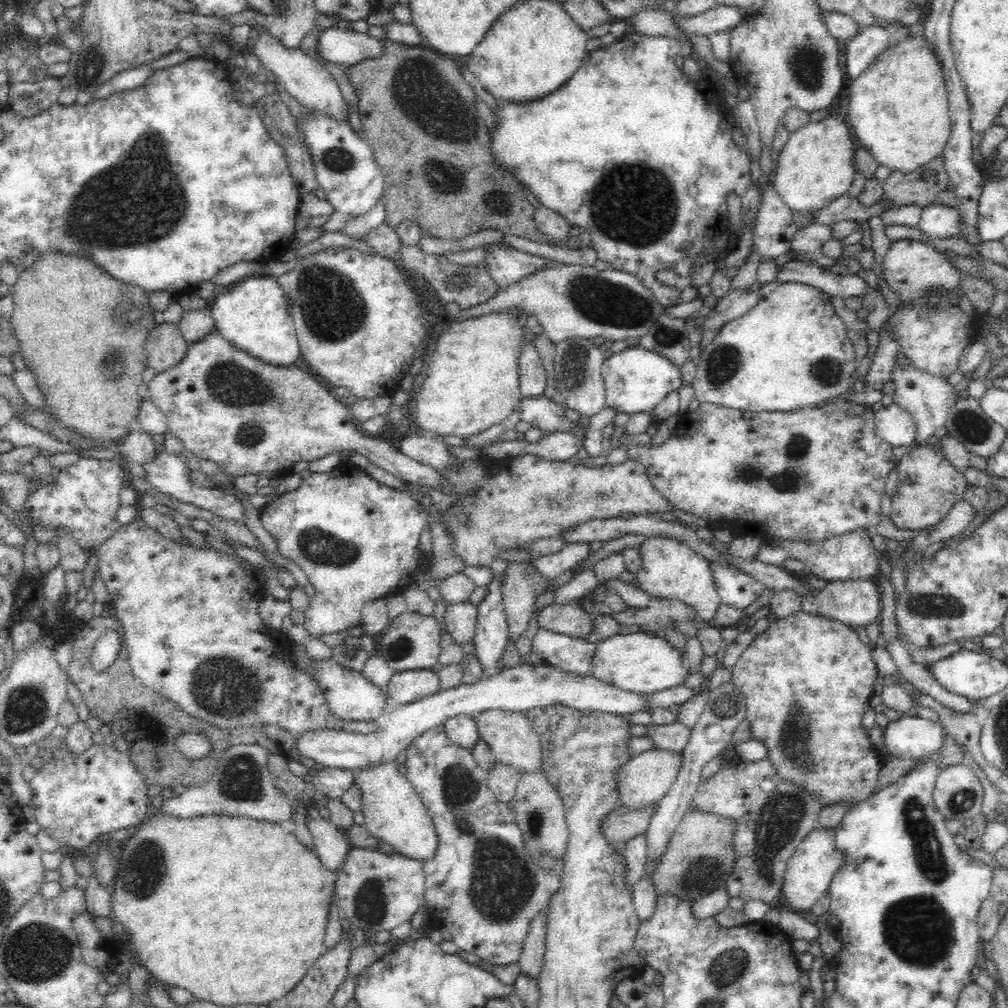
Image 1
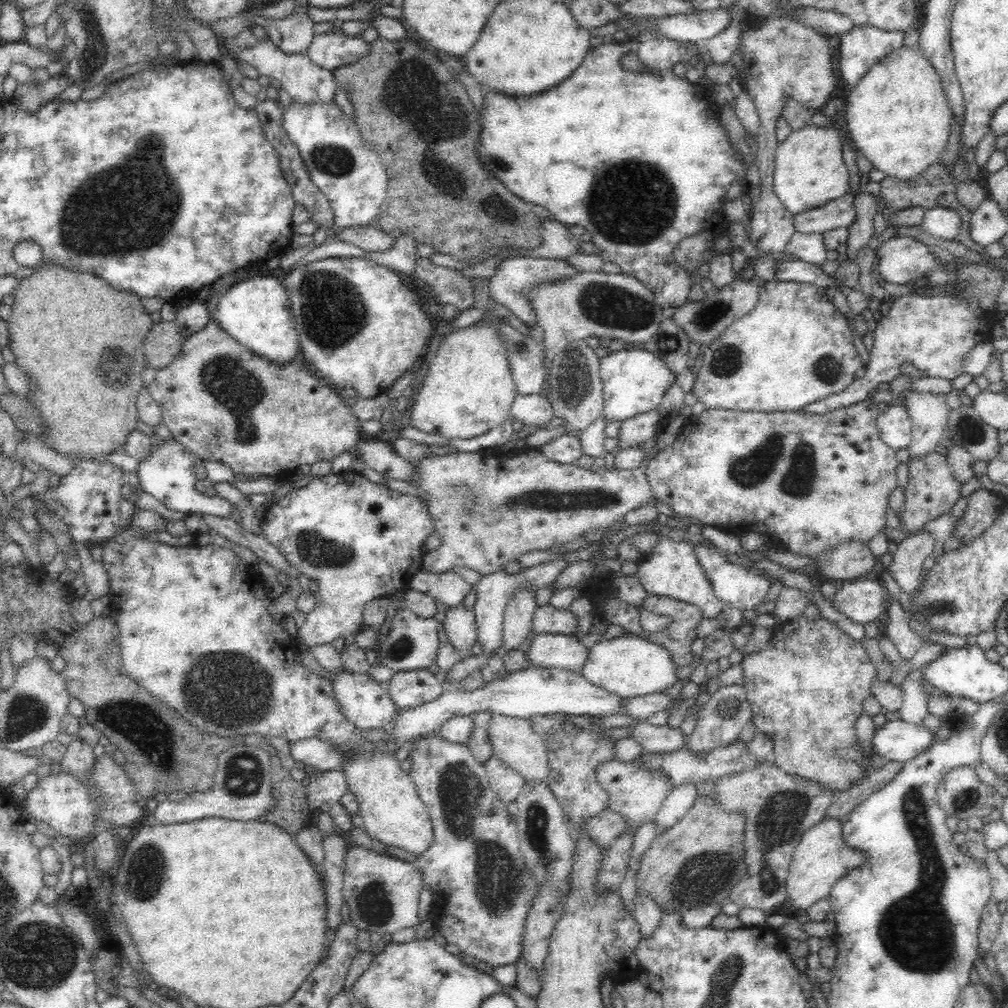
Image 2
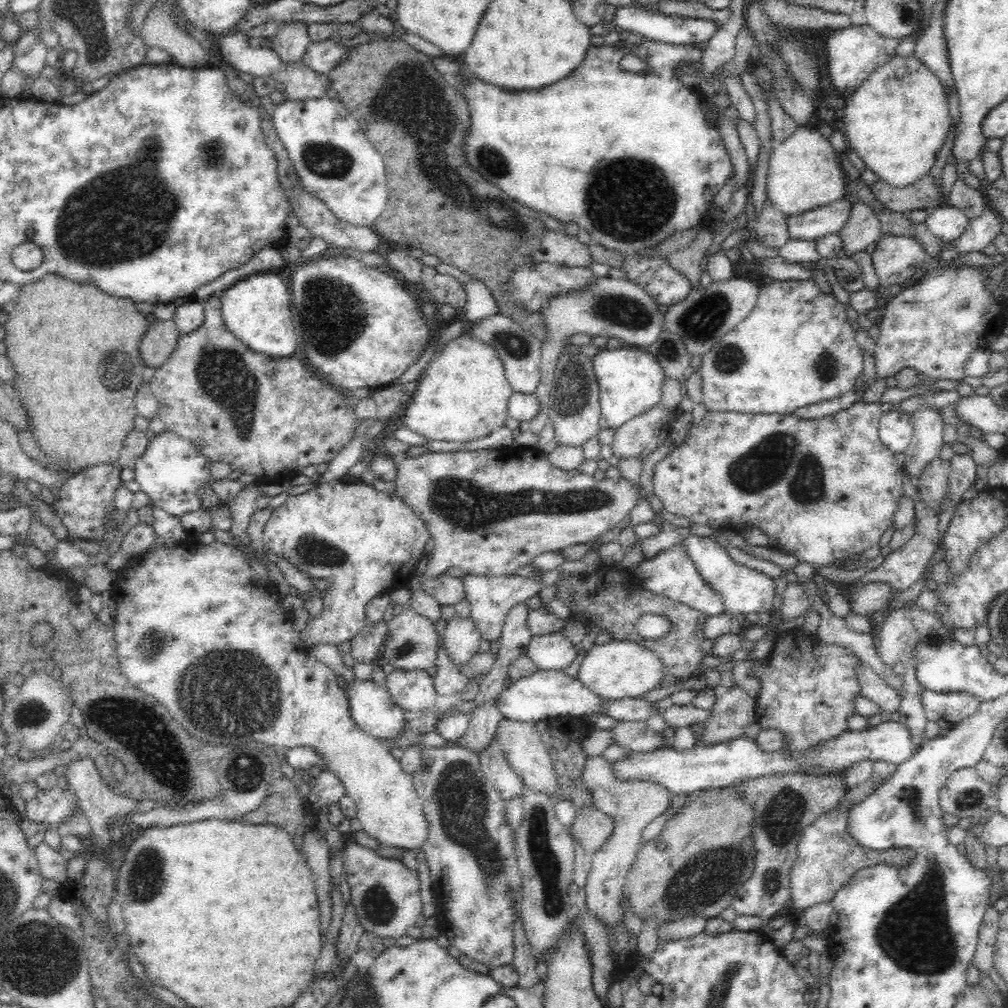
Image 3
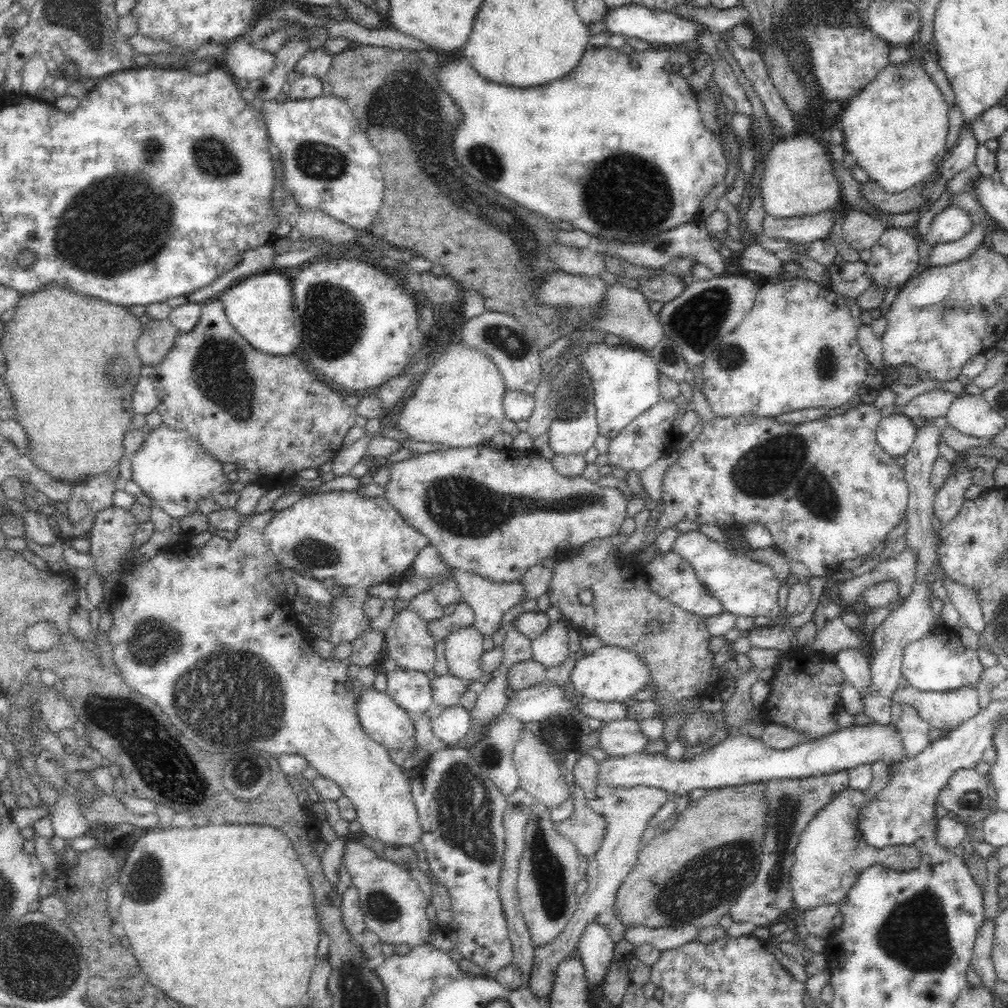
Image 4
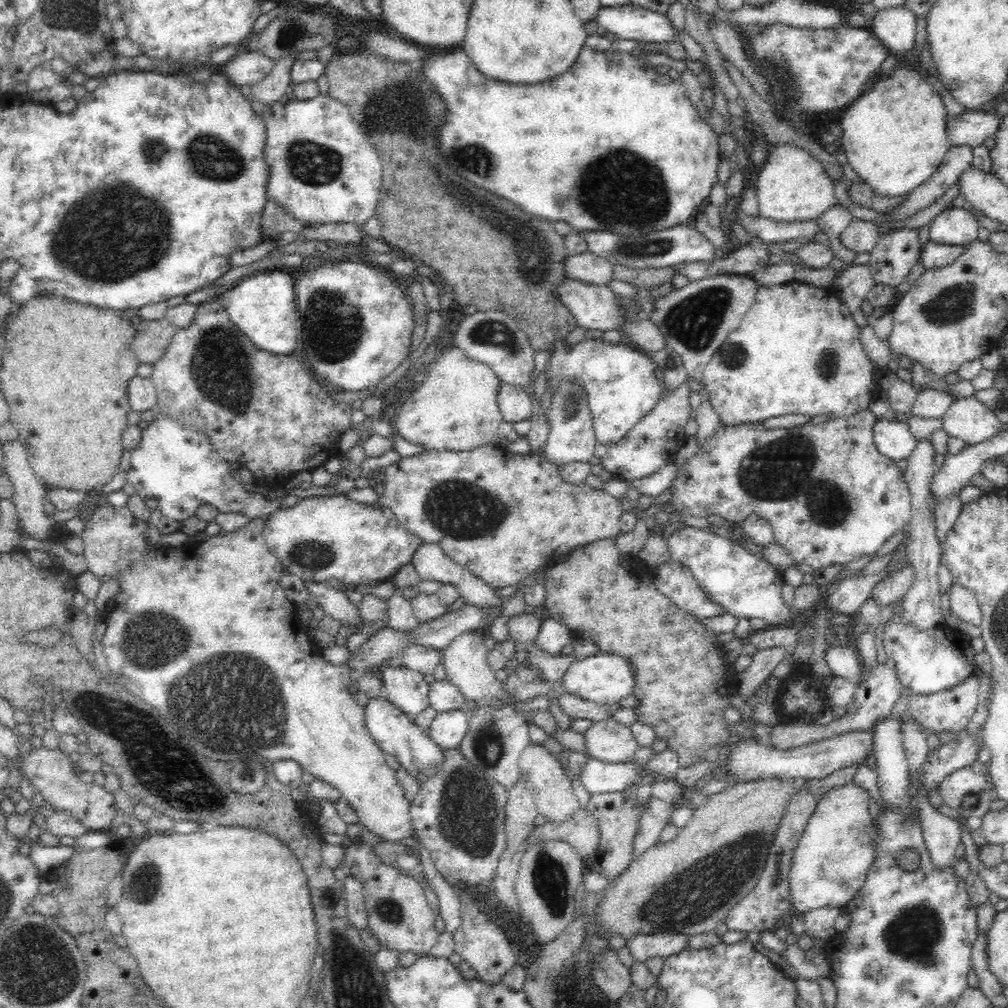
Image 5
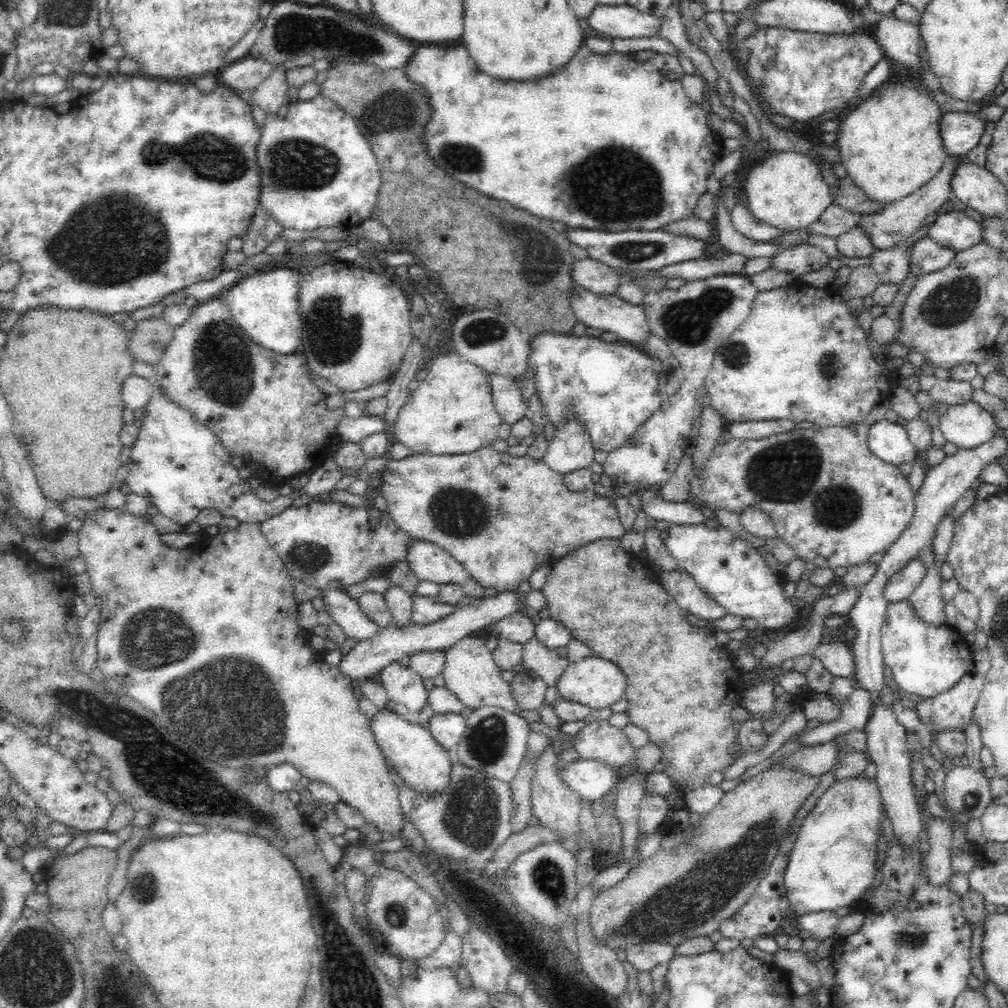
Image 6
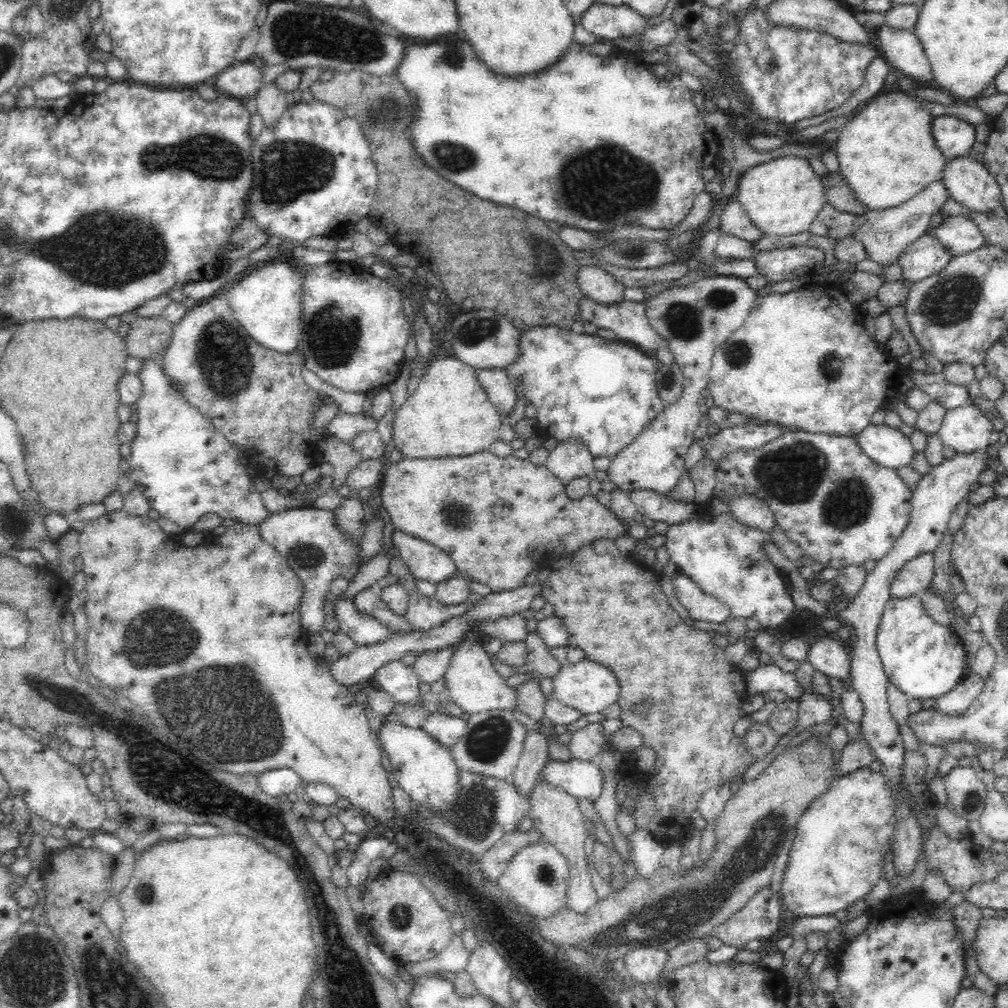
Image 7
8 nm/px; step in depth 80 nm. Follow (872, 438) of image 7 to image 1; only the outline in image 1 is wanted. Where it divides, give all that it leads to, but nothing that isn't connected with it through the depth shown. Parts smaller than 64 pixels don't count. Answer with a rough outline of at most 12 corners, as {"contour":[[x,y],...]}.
{"contour":[[892,401],[876,407],[875,427],[895,448],[916,436],[912,417]]}

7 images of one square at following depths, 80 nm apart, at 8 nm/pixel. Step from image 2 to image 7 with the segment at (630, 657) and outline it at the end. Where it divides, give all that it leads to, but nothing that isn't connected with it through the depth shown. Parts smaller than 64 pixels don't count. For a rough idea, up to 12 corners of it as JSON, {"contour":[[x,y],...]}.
{"contour":[[586,658],[564,662],[553,695],[583,715],[617,702],[616,675]]}

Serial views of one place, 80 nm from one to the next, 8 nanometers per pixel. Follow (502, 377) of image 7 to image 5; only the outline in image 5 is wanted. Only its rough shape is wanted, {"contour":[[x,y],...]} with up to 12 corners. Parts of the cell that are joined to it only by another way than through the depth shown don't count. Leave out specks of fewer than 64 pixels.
{"contour":[[498,380],[496,400],[503,422],[530,418],[532,396]]}

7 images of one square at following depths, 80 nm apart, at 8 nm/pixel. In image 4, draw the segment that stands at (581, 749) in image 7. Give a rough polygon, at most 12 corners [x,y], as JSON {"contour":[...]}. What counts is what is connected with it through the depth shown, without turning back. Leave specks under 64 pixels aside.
{"contour":[[616,720],[598,730],[609,758],[643,753],[648,744],[639,724]]}

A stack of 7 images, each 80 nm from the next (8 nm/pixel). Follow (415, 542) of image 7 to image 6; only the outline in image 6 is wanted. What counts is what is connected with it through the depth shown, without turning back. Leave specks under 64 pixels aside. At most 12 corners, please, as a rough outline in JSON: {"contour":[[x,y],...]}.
{"contour":[[411,537],[404,560],[420,581],[483,586],[438,545]]}

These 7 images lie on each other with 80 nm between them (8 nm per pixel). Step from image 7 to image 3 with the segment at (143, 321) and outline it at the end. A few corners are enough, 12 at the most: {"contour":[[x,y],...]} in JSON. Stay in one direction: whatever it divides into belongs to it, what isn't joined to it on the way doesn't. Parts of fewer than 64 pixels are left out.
{"contour":[[150,319],[139,342],[145,367],[160,367],[176,349],[174,321]]}

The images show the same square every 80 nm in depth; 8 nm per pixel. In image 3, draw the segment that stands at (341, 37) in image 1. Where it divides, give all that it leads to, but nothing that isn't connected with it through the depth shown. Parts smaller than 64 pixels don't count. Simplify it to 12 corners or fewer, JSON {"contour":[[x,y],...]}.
{"contour":[[327,37],[310,43],[301,60],[328,73],[351,48]]}

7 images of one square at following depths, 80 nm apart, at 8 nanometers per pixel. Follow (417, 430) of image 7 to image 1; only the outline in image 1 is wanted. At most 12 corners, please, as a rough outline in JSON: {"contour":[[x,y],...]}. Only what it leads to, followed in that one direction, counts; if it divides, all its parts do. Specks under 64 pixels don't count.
{"contour":[[521,318],[452,321],[414,426],[466,439],[522,398]]}

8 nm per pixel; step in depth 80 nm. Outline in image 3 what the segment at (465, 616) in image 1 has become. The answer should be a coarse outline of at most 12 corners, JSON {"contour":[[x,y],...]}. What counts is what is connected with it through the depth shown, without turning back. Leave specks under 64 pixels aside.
{"contour":[[453,616],[442,643],[460,670],[479,653],[480,631],[471,616]]}

